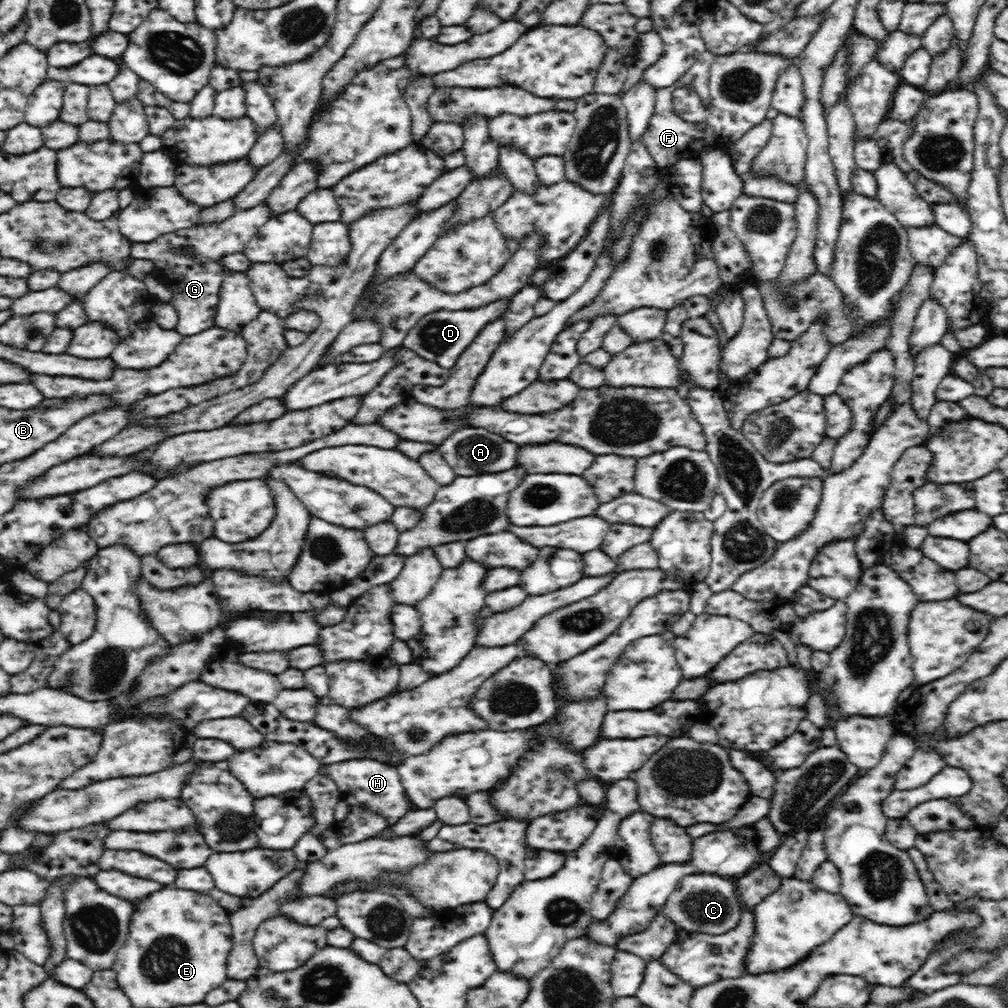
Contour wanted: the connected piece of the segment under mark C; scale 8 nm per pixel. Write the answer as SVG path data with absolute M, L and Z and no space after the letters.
M696 873L680 879L676 890L667 898L662 911L668 919L675 922L679 930L718 935L732 930L732 927L740 922L740 916L746 908L740 903L732 880L712 873Z

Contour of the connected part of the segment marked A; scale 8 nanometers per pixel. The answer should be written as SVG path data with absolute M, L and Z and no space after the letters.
M462 427L453 432L440 446L438 451L448 461L456 476L474 476L502 472L516 466L518 446L508 442L503 436L488 432L484 428Z

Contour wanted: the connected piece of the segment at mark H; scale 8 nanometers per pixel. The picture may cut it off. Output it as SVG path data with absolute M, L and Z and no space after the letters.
M370 758L352 759L325 765L331 780L339 787L341 798L351 805L364 805L366 809L386 816L388 824L394 824L408 810L412 803L400 783L398 771L394 765L383 763Z

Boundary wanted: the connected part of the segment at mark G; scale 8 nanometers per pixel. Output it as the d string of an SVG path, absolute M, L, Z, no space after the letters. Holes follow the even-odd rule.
M262 202L250 210L240 210L222 222L198 224L194 227L163 234L153 242L136 243L132 241L131 256L135 260L151 261L154 277L172 290L172 302L178 312L178 323L175 328L183 337L192 336L214 327L214 318L219 304L219 292L226 270L219 264L223 257L243 253L248 242L258 229L274 217L267 204ZM185 247L194 251L194 258L181 252Z

